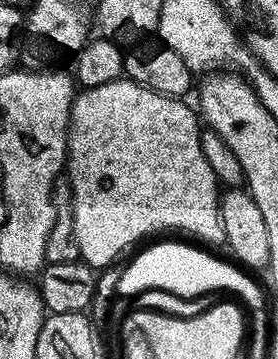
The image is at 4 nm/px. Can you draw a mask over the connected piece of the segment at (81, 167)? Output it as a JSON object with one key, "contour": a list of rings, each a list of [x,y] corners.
{"contour":[[[124,76],[99,84],[99,88],[82,89],[74,97],[69,113],[67,186],[73,203],[73,236],[80,261],[85,265],[94,268],[109,265],[118,256],[119,246],[156,228],[173,226],[190,234],[185,235],[190,239],[198,238],[193,240],[201,244],[224,243],[219,183],[215,172],[211,172],[211,164],[207,164],[207,156],[203,156],[202,123],[194,107],[187,103],[163,96]]]}

